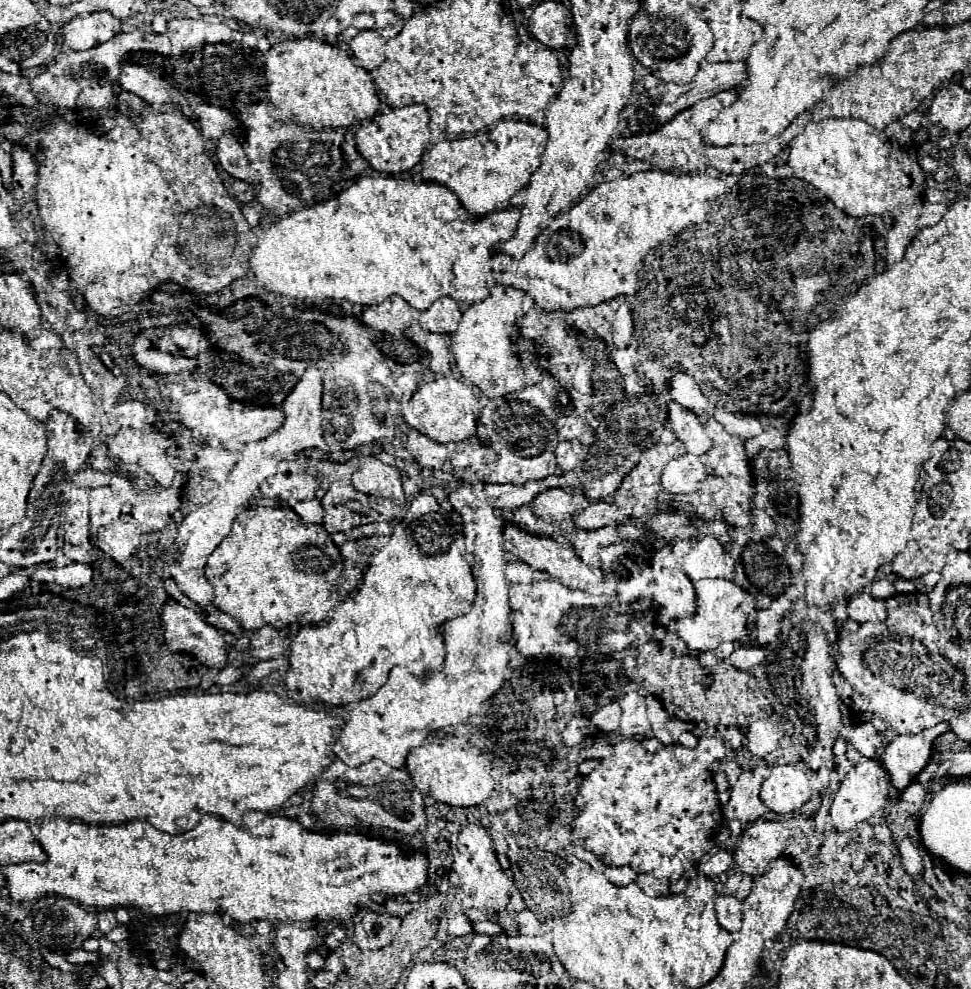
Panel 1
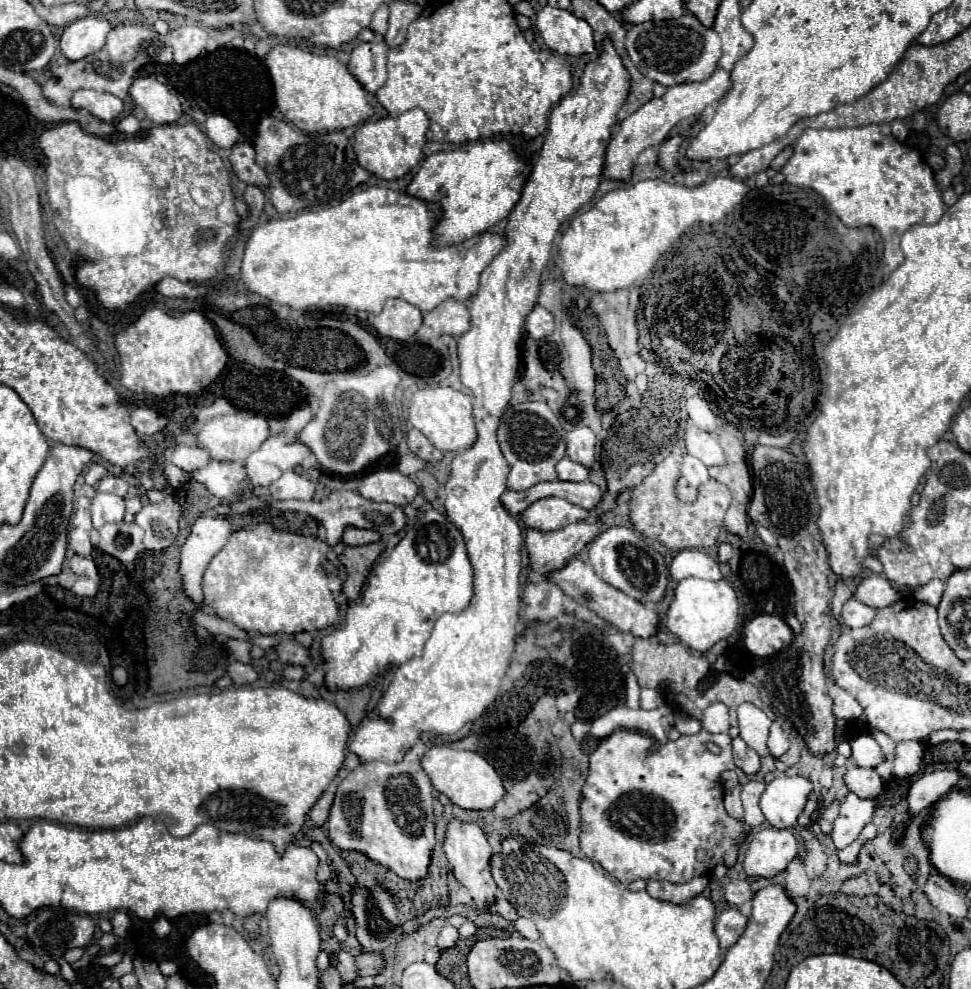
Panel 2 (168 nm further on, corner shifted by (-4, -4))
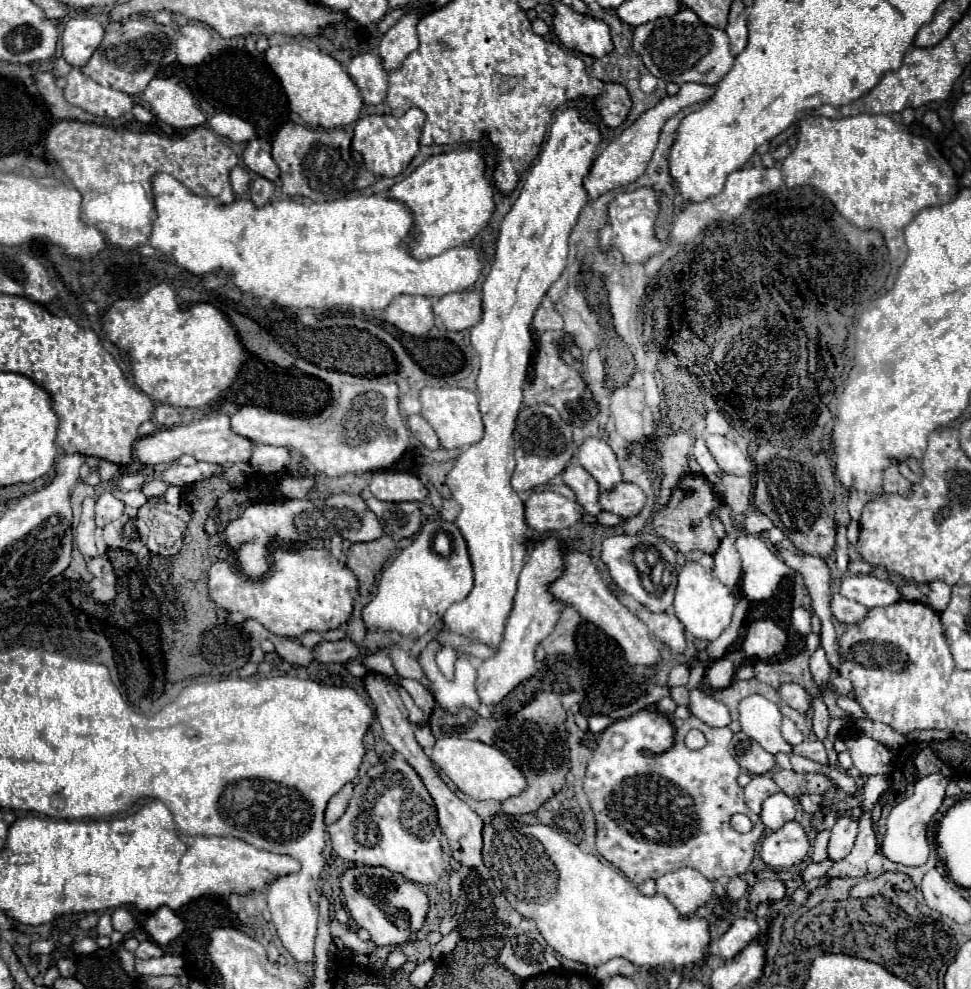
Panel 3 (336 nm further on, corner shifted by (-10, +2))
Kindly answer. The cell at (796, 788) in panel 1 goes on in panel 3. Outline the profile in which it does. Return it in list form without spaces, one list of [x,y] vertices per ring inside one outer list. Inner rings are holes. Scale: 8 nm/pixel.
[[[780,791],[780,793],[770,795],[770,797],[764,801],[760,817],[762,817],[762,821],[764,821],[764,825],[766,825],[768,829],[776,831],[776,829],[780,829],[784,823],[794,821],[796,811],[798,811],[798,809],[796,809],[796,801],[794,801],[790,795],[786,795],[784,791]]]

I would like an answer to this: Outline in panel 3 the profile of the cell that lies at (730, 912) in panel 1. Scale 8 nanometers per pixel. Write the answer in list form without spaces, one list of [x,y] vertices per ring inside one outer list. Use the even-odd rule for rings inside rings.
[[[734,919],[730,929],[718,939],[720,955],[724,959],[732,959],[736,953],[740,953],[752,939],[760,937],[760,927],[754,919]]]

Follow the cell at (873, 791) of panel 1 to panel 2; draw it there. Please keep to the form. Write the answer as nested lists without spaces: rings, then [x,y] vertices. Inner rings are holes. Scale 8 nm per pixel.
[[[848,793],[842,801],[840,807],[840,815],[834,821],[834,829],[832,829],[832,843],[834,847],[840,851],[844,847],[848,847],[862,831],[862,827],[872,821],[874,815],[874,801],[872,799],[860,799],[854,793]]]

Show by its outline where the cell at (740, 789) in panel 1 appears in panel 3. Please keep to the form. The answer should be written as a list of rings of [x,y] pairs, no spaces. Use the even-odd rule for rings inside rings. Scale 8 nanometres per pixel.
[[[770,773],[764,775],[754,775],[752,781],[744,787],[744,795],[746,795],[746,805],[754,811],[760,813],[762,811],[762,803],[766,801],[766,797],[770,797],[772,793],[778,793],[780,787],[772,781]]]

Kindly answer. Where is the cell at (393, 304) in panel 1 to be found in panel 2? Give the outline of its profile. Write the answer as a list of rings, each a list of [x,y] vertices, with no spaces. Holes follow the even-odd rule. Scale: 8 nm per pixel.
[[[388,299],[384,311],[374,317],[372,325],[380,335],[406,341],[420,329],[422,311],[402,299]]]

